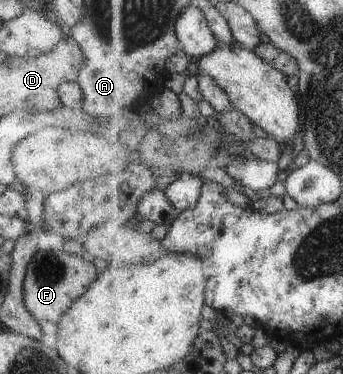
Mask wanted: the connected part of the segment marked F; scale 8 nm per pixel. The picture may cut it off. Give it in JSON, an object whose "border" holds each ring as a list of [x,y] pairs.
{"border":[[[36,250],[24,270],[22,306],[38,324],[42,321],[56,324],[72,302],[88,289],[88,284],[96,278],[99,269],[100,265],[86,256],[58,250]]]}

